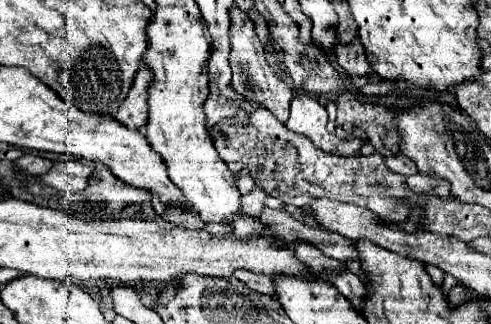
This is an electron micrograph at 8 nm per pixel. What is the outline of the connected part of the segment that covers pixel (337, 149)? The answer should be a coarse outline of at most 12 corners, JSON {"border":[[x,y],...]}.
{"border":[[305,94],[285,124],[323,152],[355,156],[361,142],[327,130],[327,110]]}

